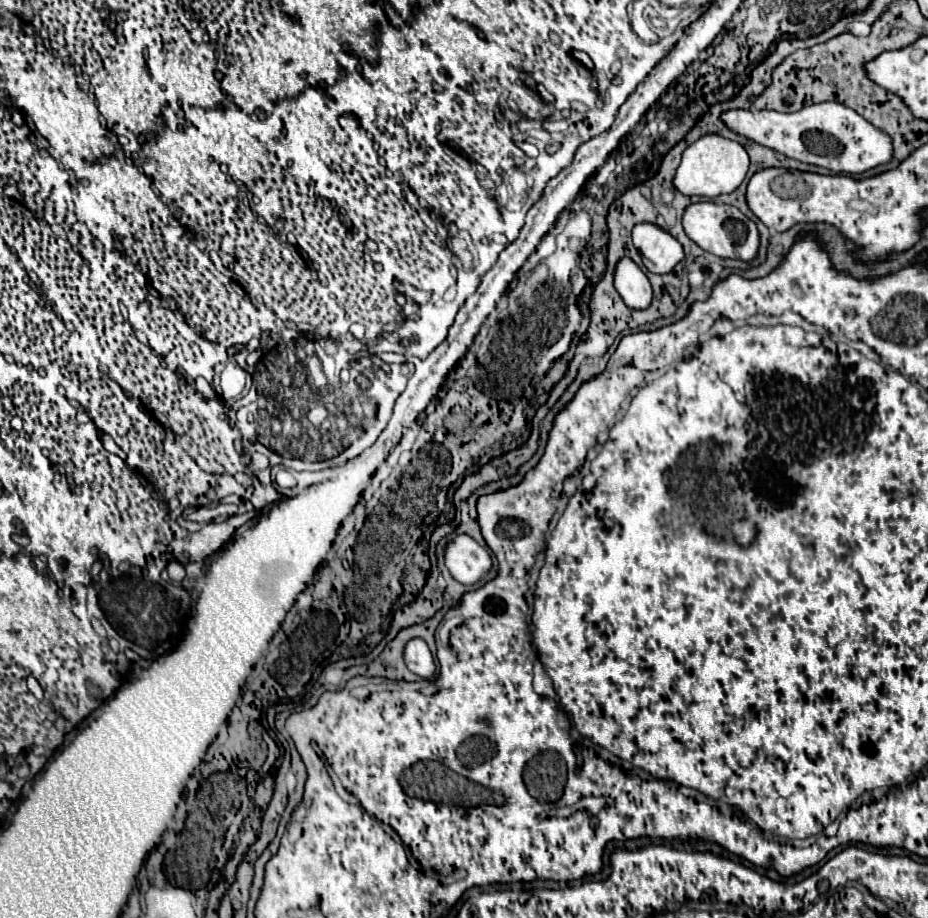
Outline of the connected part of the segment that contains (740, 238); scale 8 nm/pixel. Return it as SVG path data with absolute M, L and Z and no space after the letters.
M699 202L691 204L685 210L683 216L683 228L685 234L703 250L711 252L719 258L731 258L731 260L743 260L751 262L757 258L759 252L759 230L753 220L749 220L743 212L739 212L735 206L729 204L717 204L717 202Z

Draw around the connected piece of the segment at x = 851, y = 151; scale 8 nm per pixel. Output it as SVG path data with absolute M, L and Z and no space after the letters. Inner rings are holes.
M823 102L815 106L807 106L793 114L783 114L775 110L729 110L721 116L721 120L737 134L759 142L767 148L773 148L789 158L799 162L823 166L831 172L843 174L863 174L875 166L891 162L893 146L891 136L883 130L875 128L855 110L839 104L839 102Z

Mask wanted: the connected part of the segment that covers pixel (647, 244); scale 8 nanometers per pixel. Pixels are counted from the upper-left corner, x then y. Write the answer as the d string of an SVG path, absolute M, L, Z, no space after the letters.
M637 224L633 228L633 244L645 268L653 274L669 274L685 258L683 246L655 224Z

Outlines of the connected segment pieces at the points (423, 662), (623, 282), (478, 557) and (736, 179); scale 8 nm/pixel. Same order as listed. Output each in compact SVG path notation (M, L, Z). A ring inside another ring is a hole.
M415 638L415 640L411 640L407 644L407 648L405 648L405 664L419 678L429 680L435 674L433 656L431 656L427 644L423 640L419 640L419 638Z
M623 258L615 270L615 288L627 308L645 310L653 302L653 290L649 278L639 270L631 258Z
M461 534L447 546L445 564L457 582L469 586L477 584L491 570L493 560L471 536Z
M711 134L711 136L699 138L695 144L687 146L673 184L683 194L715 198L719 194L733 192L745 180L747 170L749 170L749 156L747 156L745 148L739 142Z

